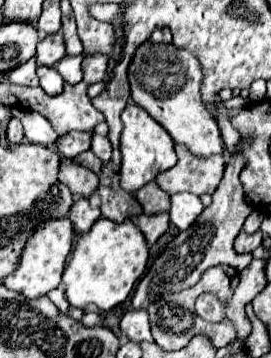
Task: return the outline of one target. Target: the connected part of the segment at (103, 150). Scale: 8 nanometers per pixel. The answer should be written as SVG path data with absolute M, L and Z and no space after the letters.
M93 135L91 151L93 151L103 163L107 163L107 161L111 159L111 143L109 143L109 139L103 137L103 135Z

